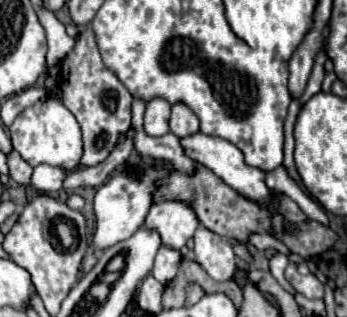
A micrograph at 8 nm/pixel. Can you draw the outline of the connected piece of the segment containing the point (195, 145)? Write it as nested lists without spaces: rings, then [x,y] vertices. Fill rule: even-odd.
[[[196,132],[196,134],[188,136],[188,138],[182,138],[180,144],[182,144],[184,152],[186,152],[194,162],[204,164],[204,166],[210,168],[220,180],[224,180],[230,188],[234,188],[240,196],[244,196],[244,198],[256,202],[258,206],[262,206],[262,208],[266,208],[266,210],[270,212],[270,228],[268,228],[268,234],[272,234],[272,236],[298,234],[298,224],[286,222],[286,218],[284,218],[282,212],[280,212],[280,194],[278,194],[274,188],[268,188],[268,186],[266,186],[266,182],[264,182],[264,180],[266,180],[266,172],[260,170],[260,168],[248,166],[248,164],[244,162],[242,152],[240,152],[234,144],[230,144],[230,142],[222,140],[222,138],[206,136],[206,134],[202,134],[202,132]]]

